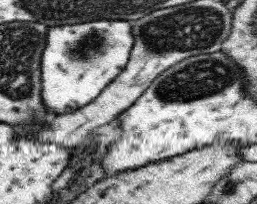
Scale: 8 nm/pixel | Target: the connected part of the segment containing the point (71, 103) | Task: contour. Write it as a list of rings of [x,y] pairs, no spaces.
[[[121,19],[46,28],[46,42],[40,57],[42,107],[55,116],[83,108],[122,71],[133,42],[131,23]]]

